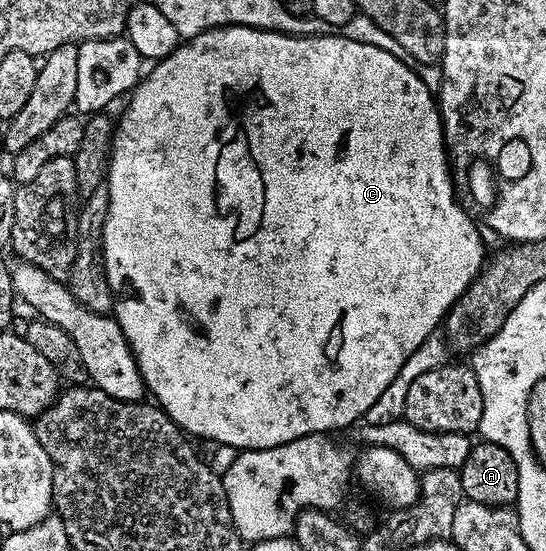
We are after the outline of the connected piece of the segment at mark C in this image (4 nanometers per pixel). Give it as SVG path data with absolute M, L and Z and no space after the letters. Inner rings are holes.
M229 26L229 27L228 27L228 28L210 28L210 29L209 29L209 30L205 30L205 31L204 31L204 32L202 32L202 33L201 33L201 34L197 34L197 35L196 35L196 36L193 36L193 37L190 37L190 38L187 38L187 39L184 39L184 40L183 40L183 41L182 41L182 43L180 43L180 45L179 45L179 47L177 47L177 48L174 48L174 50L173 50L173 51L172 51L172 52L171 52L171 53L169 53L169 54L168 54L168 55L167 55L167 56L166 56L166 58L165 58L165 59L163 59L163 60L161 60L161 61L158 61L158 63L156 63L156 64L155 64L155 65L154 65L154 67L152 67L152 68L155 68L155 69L153 69L153 70L152 70L152 72L151 72L151 73L149 73L149 72L150 72L150 71L148 71L148 72L147 72L147 73L146 73L146 75L144 75L144 76L143 76L143 77L142 77L142 79L140 79L140 81L139 81L139 83L138 83L138 84L136 84L136 85L135 85L135 87L134 87L134 89L133 89L133 91L132 91L132 92L131 92L131 93L130 93L130 96L129 96L129 99L128 99L128 100L127 100L127 101L126 101L126 103L127 103L127 102L128 102L128 104L127 104L127 109L125 109L125 110L124 110L124 112L123 112L123 117L121 117L121 118L120 118L120 120L117 120L117 123L116 123L116 124L115 124L115 125L114 125L114 128L113 128L113 135L112 135L112 137L111 137L111 154L110 154L110 157L109 157L109 159L108 159L108 162L107 162L107 177L106 177L106 179L105 179L105 187L106 187L106 189L107 189L107 197L108 197L108 198L109 198L109 210L108 210L108 211L107 211L107 213L106 213L106 214L105 214L105 226L104 226L104 227L103 227L103 238L102 238L102 241L101 241L101 247L102 247L102 249L103 249L103 269L104 269L104 270L105 270L105 274L106 274L106 275L107 275L107 281L108 281L108 282L109 282L109 286L110 286L110 287L111 287L111 295L112 295L112 297L113 297L113 317L114 317L114 320L115 320L115 321L116 321L116 323L118 323L118 324L119 324L119 326L120 326L120 328L121 328L121 330L122 330L122 331L123 331L123 332L124 332L124 336L125 336L125 338L126 338L126 339L127 339L127 340L128 340L128 346L129 346L129 347L130 347L130 348L131 348L131 350L132 350L132 353L133 353L133 354L134 354L134 356L135 356L135 360L136 360L136 365L137 365L137 366L138 366L138 368L139 368L139 373L140 373L140 375L142 375L142 376L143 376L143 381L144 381L144 383L145 383L145 384L146 384L146 391L147 391L147 392L148 392L148 393L150 393L150 395L151 395L151 396L152 396L152 394L153 394L153 395L155 395L155 397L153 397L153 400L154 400L154 403L155 403L155 404L156 404L156 405L158 405L158 407L160 407L160 408L162 408L162 409L163 409L163 411L164 411L164 412L166 412L166 413L167 413L167 416L168 416L168 417L169 417L169 418L170 418L170 419L171 419L171 420L172 420L172 421L173 421L173 423L175 423L175 425L176 425L176 426L177 426L177 427L179 427L179 428L181 428L181 429L183 429L183 431L184 431L184 433L186 433L186 435L187 435L187 436L188 436L188 437L191 437L191 438L196 438L196 437L195 437L195 436L200 436L200 438L201 438L201 439L203 439L203 440L212 440L212 442L213 442L213 443L215 443L215 444L228 444L228 446L229 446L229 447L231 447L231 448L235 448L235 449L234 449L234 450L254 450L254 449L256 449L256 448L272 448L272 447L273 447L273 446L281 446L281 445L282 445L282 444L288 444L288 443L289 443L289 442L293 442L293 441L294 441L294 440L296 440L296 439L297 439L297 438L301 438L301 437L302 437L302 436L318 436L318 435L320 435L320 434L335 434L335 431L337 431L337 430L338 430L338 428L347 428L347 427L349 427L349 426L350 426L350 424L355 424L355 423L357 423L357 422L358 422L358 420L360 420L360 421L362 421L362 420L363 420L363 419L364 419L364 417L366 417L366 414L367 414L367 411L368 411L368 410L369 410L369 406L373 406L373 402L377 402L377 398L381 398L381 394L382 394L382 392L384 392L384 391L385 391L385 386L389 386L389 382L393 382L393 378L397 378L397 374L398 374L398 373L399 373L399 371L400 371L400 370L401 370L401 366L403 366L403 365L404 365L404 364L405 364L405 362L406 362L406 360L407 360L407 359L409 359L409 358L410 358L410 355L411 355L411 354L413 354L413 352L414 352L414 351L415 351L415 350L417 350L417 348L418 348L418 347L419 347L419 346L421 346L421 344L422 344L422 343L423 343L423 342L425 342L425 341L426 341L426 339L427 339L427 338L429 338L429 337L430 337L430 336L434 336L434 335L436 335L436 332L437 332L437 329L438 329L438 328L435 328L435 327L437 327L437 326L438 326L438 324L439 324L439 327L440 327L440 325L442 325L442 324L443 324L443 323L444 323L444 320L445 320L445 317L446 317L446 314L447 314L447 312L448 312L448 311L449 311L449 309L451 309L451 307L453 307L453 305L454 305L454 304L455 304L455 302L456 302L456 301L457 301L457 300L459 300L459 299L460 299L460 298L461 298L461 294L462 294L462 293L463 293L463 291L464 291L464 290L465 290L465 289L466 289L466 288L467 288L467 287L469 287L469 285L470 285L470 284L471 284L471 283L472 283L472 282L473 282L473 278L474 278L474 277L475 277L475 275L477 275L477 273L479 273L479 271L480 271L480 270L482 270L482 269L483 269L483 265L484 265L484 263L485 263L485 251L484 251L484 252L483 252L483 240L482 240L482 238L481 238L481 237L479 237L479 228L478 228L478 226L477 226L477 225L475 225L475 224L474 224L474 222L473 222L473 221L471 221L471 216L470 216L470 214L469 214L469 213L467 213L467 212L466 212L466 210L465 210L465 209L463 209L463 208L462 208L462 206L461 206L461 205L459 205L459 200L458 200L458 198L457 198L457 197L455 197L455 192L454 192L454 190L453 190L453 189L451 189L451 172L450 172L450 170L449 170L449 169L447 169L447 160L448 160L448 161L449 161L449 152L448 152L448 149L447 149L447 148L446 148L446 147L445 147L445 133L444 133L444 131L443 131L443 122L442 122L442 119L441 119L441 117L440 117L440 115L439 115L439 105L438 105L438 103L437 103L437 100L436 100L436 97L435 97L435 96L434 96L434 95L433 95L433 94L432 94L432 92L431 92L431 91L429 91L429 90L428 90L428 88L427 88L427 87L426 87L426 86L425 86L425 82L421 82L421 78L417 78L417 74L413 74L413 70L412 70L412 69L411 69L411 68L410 68L410 67L409 67L409 66L405 66L405 62L401 62L401 58L393 58L393 54L389 54L389 50L381 50L381 46L369 46L369 45L368 45L368 44L366 44L366 43L365 43L365 42L353 42L353 41L352 41L352 40L350 40L350 39L349 39L349 38L345 38L345 37L344 37L344 36L343 36L343 35L341 35L341 34L327 34L327 35L331 35L331 36L323 36L323 35L324 35L324 34L308 34L308 35L306 35L306 36L292 36L292 35L290 35L290 34L288 34L288 33L286 33L286 32L266 32L266 31L265 31L265 30L261 30L261 29L260 29L260 28L246 28L246 27L245 27L245 26Z

